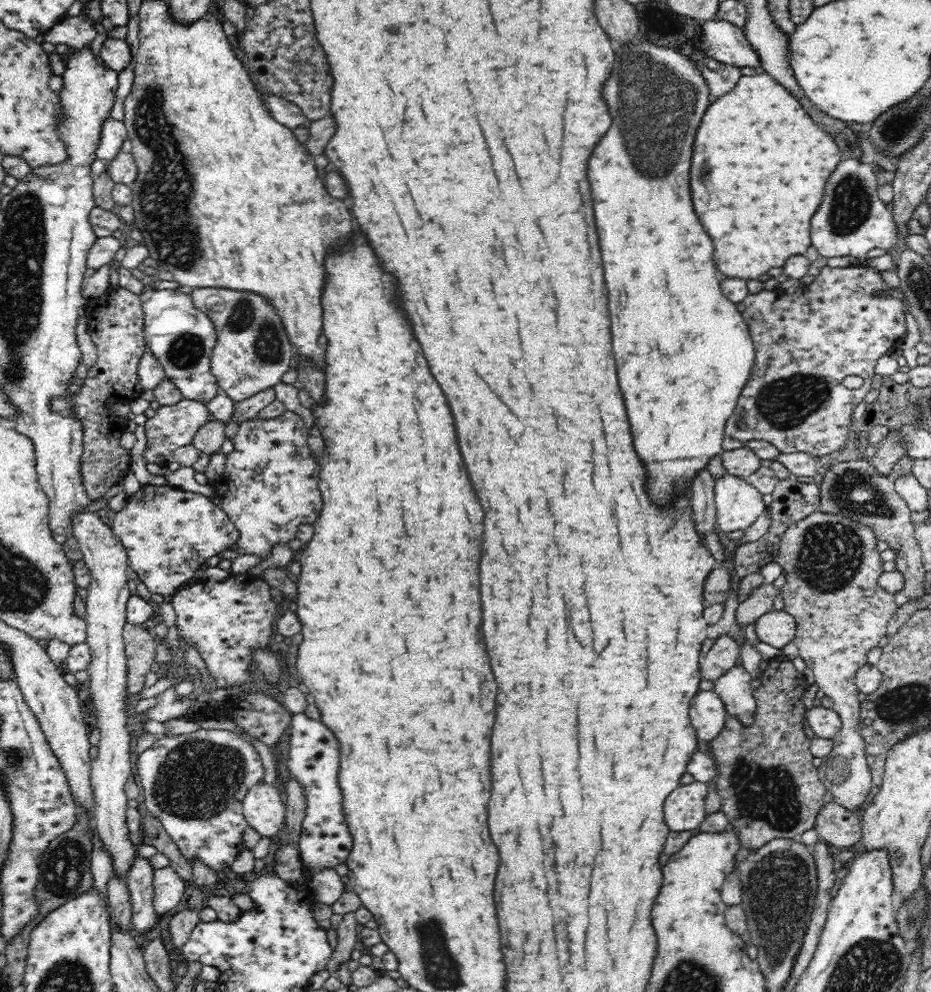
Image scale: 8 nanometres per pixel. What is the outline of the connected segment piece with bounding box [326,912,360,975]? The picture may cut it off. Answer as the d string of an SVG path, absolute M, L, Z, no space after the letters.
M354 912L343 915L342 921L337 927L338 943L326 968L332 975L336 974L340 964L347 963L351 959L350 954L354 950L356 942L360 941L358 924Z

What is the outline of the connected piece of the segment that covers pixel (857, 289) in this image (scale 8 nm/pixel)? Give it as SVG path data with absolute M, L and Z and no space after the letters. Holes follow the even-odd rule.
M828 265L823 267L816 279L808 284L800 284L793 294L781 293L779 290L767 291L762 289L755 294L749 294L744 300L746 310L742 312L745 323L748 325L750 336L753 340L755 361L749 381L742 388L737 400L734 412L726 421L724 432L728 438L748 442L748 440L764 440L774 445L781 453L790 454L793 452L807 452L812 456L821 457L844 446L848 432L852 424L852 412L862 402L866 394L872 389L872 379L874 376L874 366L881 356L892 349L899 349L906 333L905 309L906 305L901 296L882 279L880 272L870 266L854 265L848 267L832 268ZM846 376L861 376L865 383L857 389L847 389L842 383Z

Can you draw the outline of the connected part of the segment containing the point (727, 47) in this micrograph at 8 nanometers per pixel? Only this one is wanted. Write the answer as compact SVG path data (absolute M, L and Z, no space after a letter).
M725 20L703 21L699 48L717 60L722 67L754 67L760 70L760 59L746 41L743 29Z

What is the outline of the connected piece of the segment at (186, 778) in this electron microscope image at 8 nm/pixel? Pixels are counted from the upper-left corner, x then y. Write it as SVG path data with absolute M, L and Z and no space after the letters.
M199 728L195 732L188 734L160 736L150 748L144 750L144 752L139 755L137 767L137 777L138 780L140 780L140 784L142 784L142 790L144 790L144 803L141 810L143 813L150 813L150 815L156 817L156 819L162 823L164 830L172 837L174 843L178 845L178 849L180 849L184 857L190 861L190 864L194 859L200 859L204 865L212 867L214 872L231 867L235 858L242 852L242 849L245 848L242 836L244 829L248 827L249 824L246 817L244 817L243 802L246 794L250 792L250 789L263 780L264 769L262 759L258 751L254 749L253 744L243 740L242 737L237 736L234 732Z

